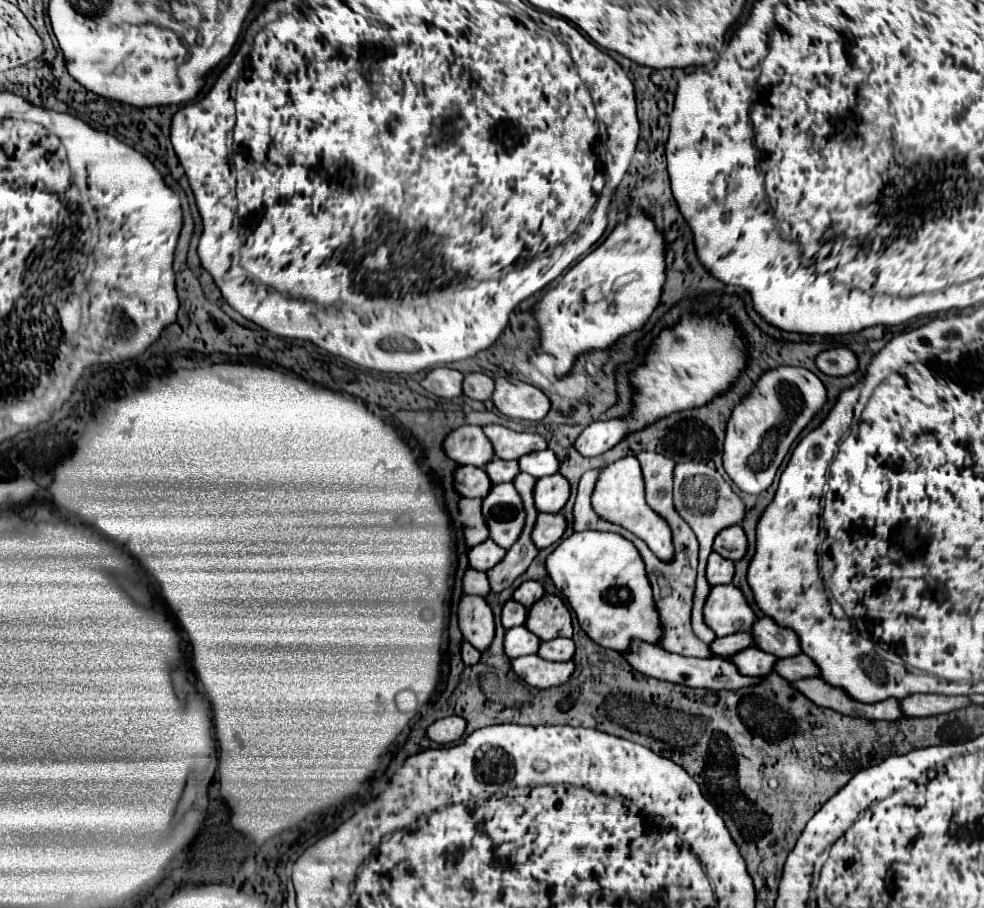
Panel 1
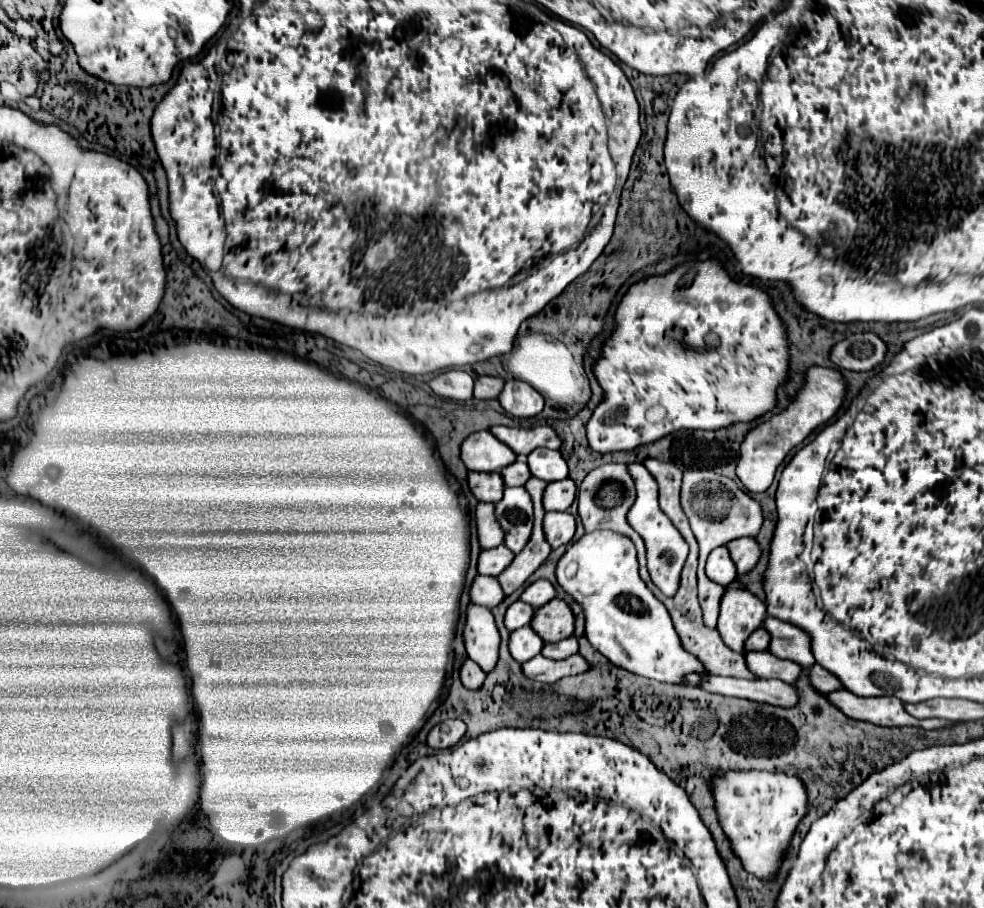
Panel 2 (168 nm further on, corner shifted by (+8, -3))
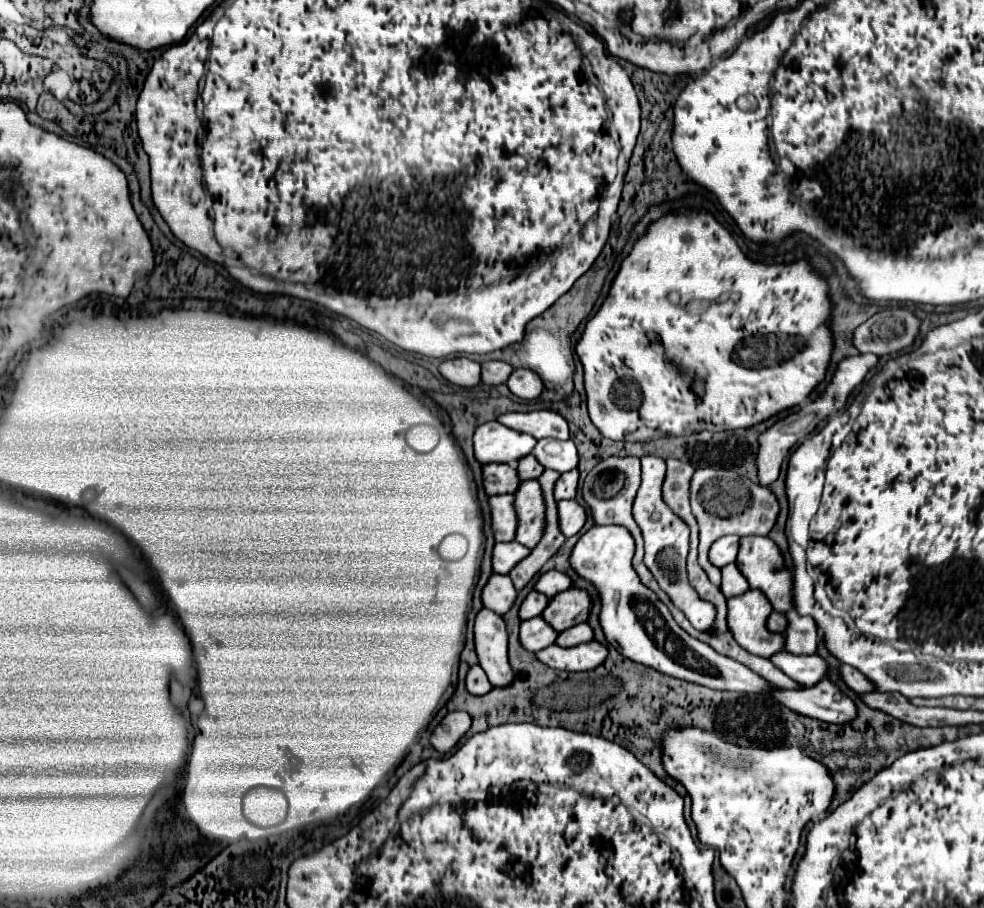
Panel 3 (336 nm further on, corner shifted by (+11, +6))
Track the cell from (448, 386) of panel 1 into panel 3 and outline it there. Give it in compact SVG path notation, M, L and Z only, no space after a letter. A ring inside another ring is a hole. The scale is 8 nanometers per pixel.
M467 357L445 359L439 365L439 371L445 379L449 379L451 383L461 385L461 387L473 387L481 381L481 365Z

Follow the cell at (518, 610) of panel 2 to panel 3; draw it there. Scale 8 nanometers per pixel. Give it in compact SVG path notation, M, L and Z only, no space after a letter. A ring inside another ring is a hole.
M531 591L531 593L527 595L527 599L523 601L521 609L519 609L519 617L521 617L521 621L525 621L525 619L533 619L533 617L541 615L541 613L545 611L547 603L549 603L549 599L547 599L543 593L539 593L539 591Z

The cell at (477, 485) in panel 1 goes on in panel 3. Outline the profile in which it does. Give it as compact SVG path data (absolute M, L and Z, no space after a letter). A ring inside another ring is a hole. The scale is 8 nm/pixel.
M489 463L483 467L483 485L487 495L515 493L521 485L517 469L503 463Z

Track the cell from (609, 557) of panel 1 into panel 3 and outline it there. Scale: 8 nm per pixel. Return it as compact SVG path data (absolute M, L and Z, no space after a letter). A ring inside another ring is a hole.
M595 525L593 529L589 529L575 545L573 553L571 553L571 567L585 579L589 579L599 595L601 595L601 627L603 633L607 637L607 641L627 659L633 659L637 663L645 663L647 667L653 667L665 675L683 679L683 681L693 681L699 685L705 685L709 689L725 689L725 691L739 691L739 693L759 693L759 695L773 695L773 691L777 689L775 685L771 685L767 679L761 679L761 675L753 673L749 667L717 653L715 649L711 649L709 645L693 639L689 633L685 633L677 623L673 623L673 617L669 613L669 609L657 599L657 595L645 587L639 581L639 575L635 573L635 569L631 567L631 559L635 553L635 543L631 533L625 527L619 525L607 525L607 527L599 527Z

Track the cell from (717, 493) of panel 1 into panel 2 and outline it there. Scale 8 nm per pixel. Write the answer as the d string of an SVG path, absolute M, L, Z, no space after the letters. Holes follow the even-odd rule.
M686 470L684 472L684 480L682 480L682 490L680 490L680 504L684 508L684 514L690 520L692 532L698 540L698 546L702 548L702 544L726 544L734 538L742 538L742 536L756 536L760 526L762 526L762 512L760 512L760 504L756 500L752 500L742 488L738 488L738 484L726 476L720 476L716 472L708 472L708 470Z

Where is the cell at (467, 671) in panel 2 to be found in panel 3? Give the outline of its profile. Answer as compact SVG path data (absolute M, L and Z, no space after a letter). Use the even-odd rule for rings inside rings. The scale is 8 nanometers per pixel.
M479 665L471 667L467 673L467 691L481 697L481 695L487 695L487 691L491 691L491 689L493 689L493 685L489 683L485 671Z

